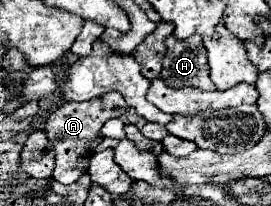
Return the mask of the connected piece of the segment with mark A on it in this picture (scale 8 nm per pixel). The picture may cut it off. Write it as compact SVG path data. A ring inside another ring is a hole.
M116 91L106 93L104 97L98 97L98 99L84 101L84 103L64 103L62 107L58 107L46 121L46 135L54 143L54 151L56 151L56 167L54 167L52 179L58 183L70 185L80 175L84 175L96 145L102 141L102 135L100 135L102 125L108 119L120 117L122 113L126 113L126 109L128 105L124 97Z

